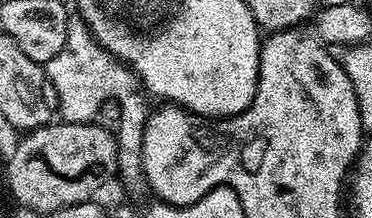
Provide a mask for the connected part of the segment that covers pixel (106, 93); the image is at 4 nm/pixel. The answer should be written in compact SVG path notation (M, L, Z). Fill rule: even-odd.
M79 17L69 18L66 44L57 57L44 65L45 75L54 87L57 102L57 114L65 123L93 122L104 101L114 99L123 109L122 121L116 129L117 180L120 179L125 193L132 199L148 195L150 188L145 176L144 162L141 159L144 144L144 126L150 114L140 90L139 79L93 38Z

